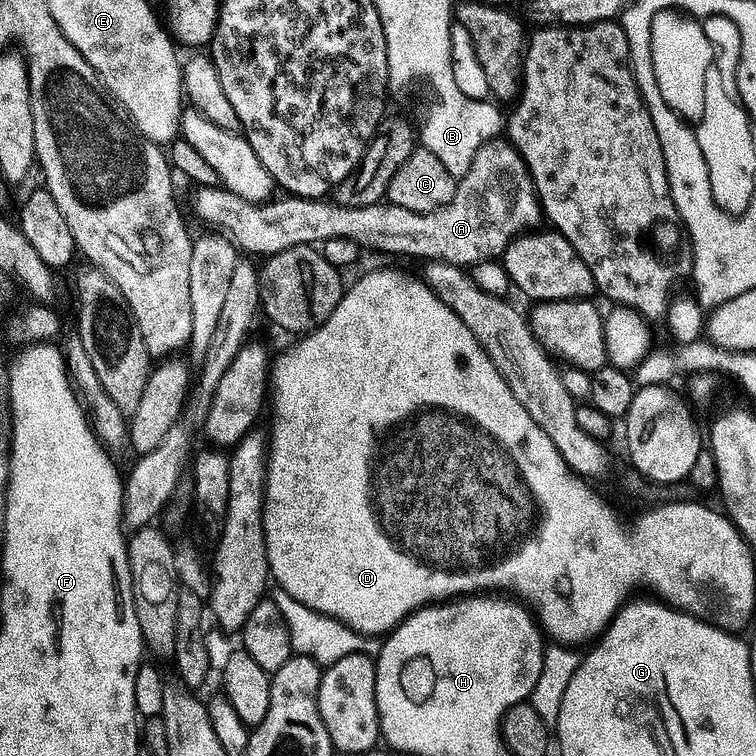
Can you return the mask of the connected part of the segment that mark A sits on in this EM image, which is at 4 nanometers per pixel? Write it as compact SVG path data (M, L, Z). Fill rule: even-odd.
M491 142L485 143L483 147L483 155L486 156L496 156L496 165L492 168L492 173L485 178L480 184L480 196L472 197L472 184L471 179L465 178L459 181L456 196L454 199L446 205L445 208L439 208L436 212L410 212L408 210L402 210L394 206L393 204L383 202L378 205L370 206L366 209L354 209L347 206L339 206L336 204L328 204L332 202L313 202L310 200L302 200L299 198L284 198L288 200L277 199L275 202L269 202L263 206L257 204L251 204L246 202L242 198L238 198L234 193L225 190L223 187L201 187L196 196L196 212L205 220L208 224L213 224L213 229L219 230L221 233L226 234L227 238L236 245L241 253L246 254L246 252L253 252L256 256L262 256L261 258L269 258L278 255L280 252L288 251L292 247L302 247L304 245L313 246L323 246L326 242L330 242L334 238L350 238L350 242L358 242L361 249L368 250L368 248L373 248L376 252L385 252L388 256L413 256L416 260L424 260L423 262L439 262L442 264L453 264L459 268L465 270L471 270L476 267L477 264L490 264L501 259L500 255L507 253L510 248L510 243L508 240L512 240L516 235L519 234L523 228L532 228L528 230L536 230L541 227L542 224L542 209L540 206L540 198L536 195L536 187L531 182L531 179L525 169L524 162L520 158L520 153L515 151L511 143L503 142Z

